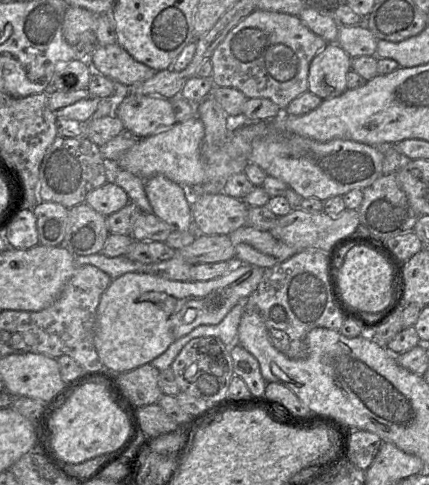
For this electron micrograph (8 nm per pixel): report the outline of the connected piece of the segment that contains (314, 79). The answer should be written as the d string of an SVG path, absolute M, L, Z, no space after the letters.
M328 43L310 63L308 91L322 100L343 94L347 88L347 75L352 69L352 58L336 43Z

